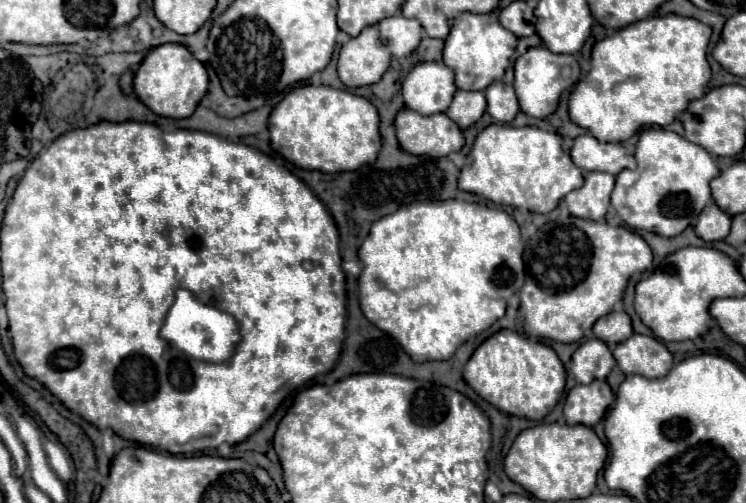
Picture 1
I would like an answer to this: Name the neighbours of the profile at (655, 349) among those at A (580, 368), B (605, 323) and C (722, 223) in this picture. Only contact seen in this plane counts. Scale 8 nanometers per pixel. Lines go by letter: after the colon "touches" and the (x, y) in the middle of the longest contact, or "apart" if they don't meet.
A: touches (614, 357)
B: touches (622, 341)
C: apart

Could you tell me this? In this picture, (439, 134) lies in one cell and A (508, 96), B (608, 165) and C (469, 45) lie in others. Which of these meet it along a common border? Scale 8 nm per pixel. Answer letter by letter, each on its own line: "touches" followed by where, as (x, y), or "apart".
A: apart
B: apart
C: apart

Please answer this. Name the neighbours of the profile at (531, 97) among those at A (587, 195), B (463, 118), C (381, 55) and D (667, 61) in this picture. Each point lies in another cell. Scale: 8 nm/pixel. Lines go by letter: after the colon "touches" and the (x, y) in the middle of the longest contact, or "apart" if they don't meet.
A: apart
B: apart
C: apart
D: touches (574, 84)

